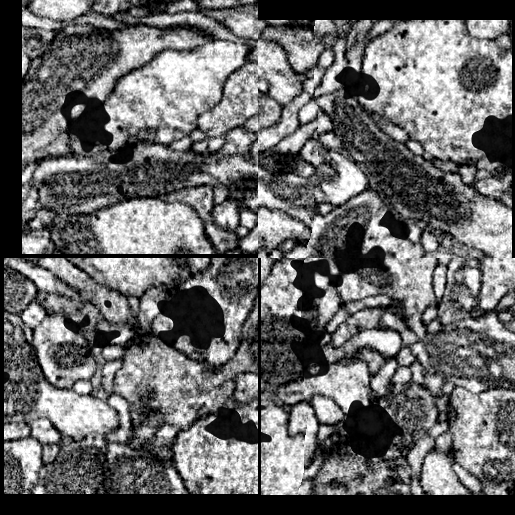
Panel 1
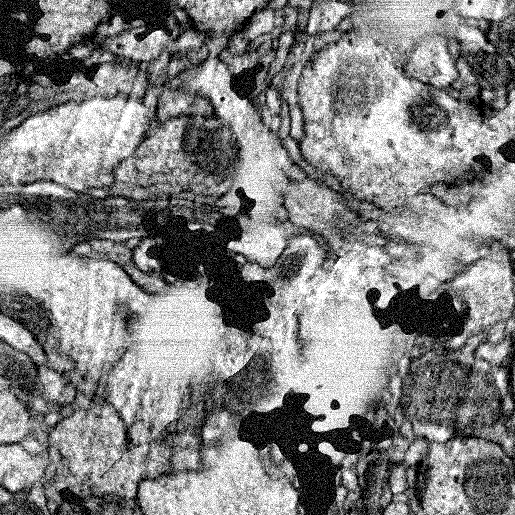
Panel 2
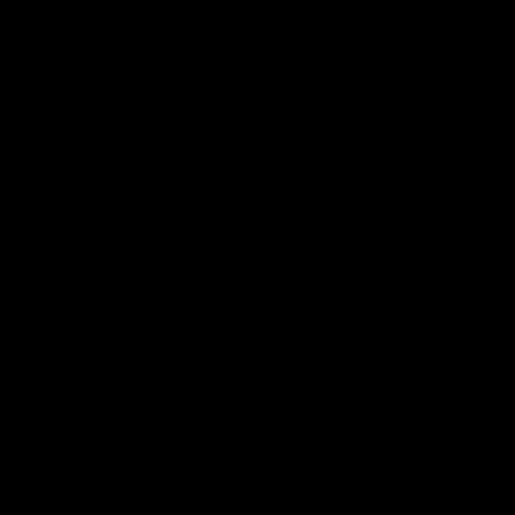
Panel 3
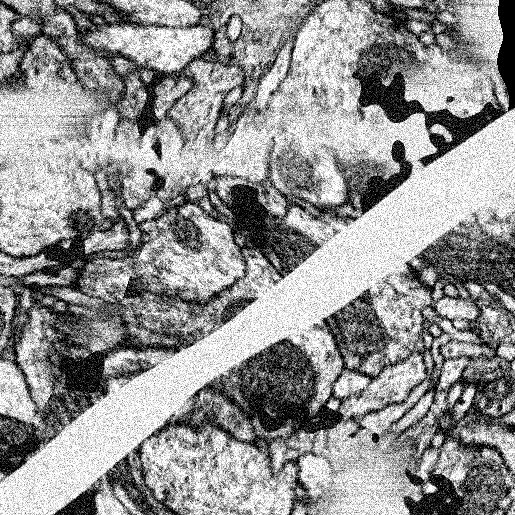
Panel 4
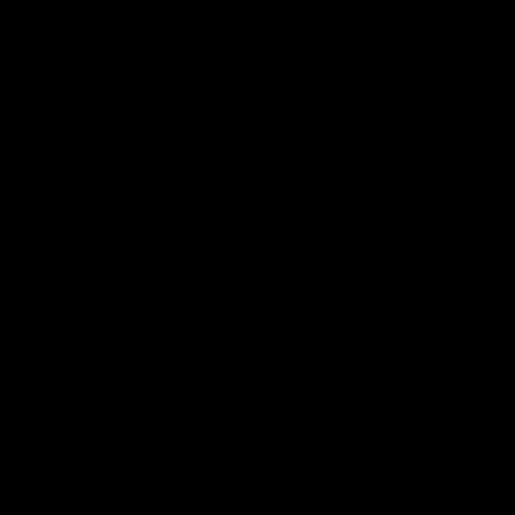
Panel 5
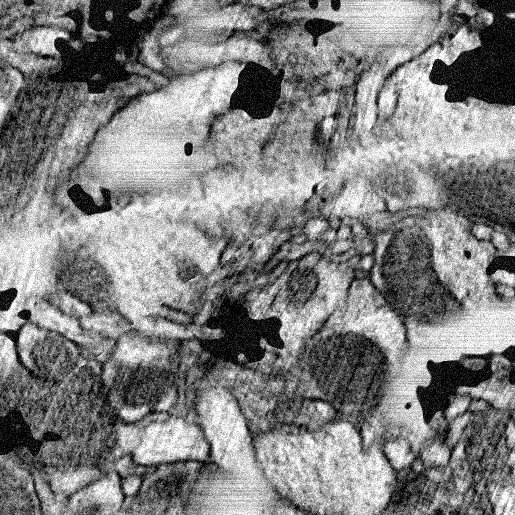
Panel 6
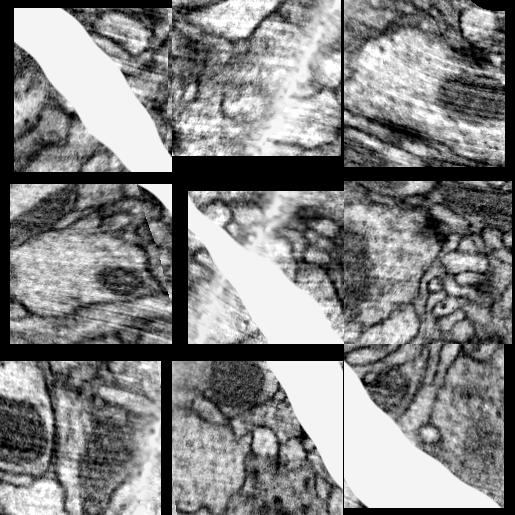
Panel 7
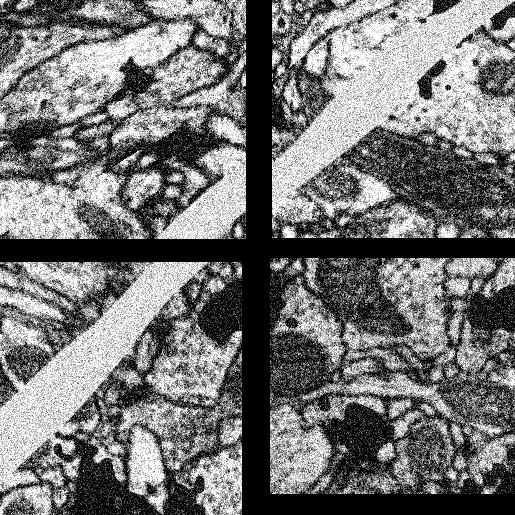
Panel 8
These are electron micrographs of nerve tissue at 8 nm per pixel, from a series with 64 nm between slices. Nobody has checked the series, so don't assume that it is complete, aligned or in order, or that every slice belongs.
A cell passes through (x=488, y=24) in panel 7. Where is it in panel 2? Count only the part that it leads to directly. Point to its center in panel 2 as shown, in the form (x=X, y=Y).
(x=434, y=65)

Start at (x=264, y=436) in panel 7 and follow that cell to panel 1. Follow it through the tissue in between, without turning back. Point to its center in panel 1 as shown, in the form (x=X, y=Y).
(x=326, y=410)

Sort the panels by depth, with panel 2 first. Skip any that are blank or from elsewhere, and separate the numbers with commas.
2, 1, 8, 6, 4, 7

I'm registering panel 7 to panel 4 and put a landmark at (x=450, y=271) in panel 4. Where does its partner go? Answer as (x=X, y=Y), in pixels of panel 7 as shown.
(x=474, y=222)

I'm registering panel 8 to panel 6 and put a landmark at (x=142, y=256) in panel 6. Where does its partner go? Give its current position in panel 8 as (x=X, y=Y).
(x=9, y=204)

